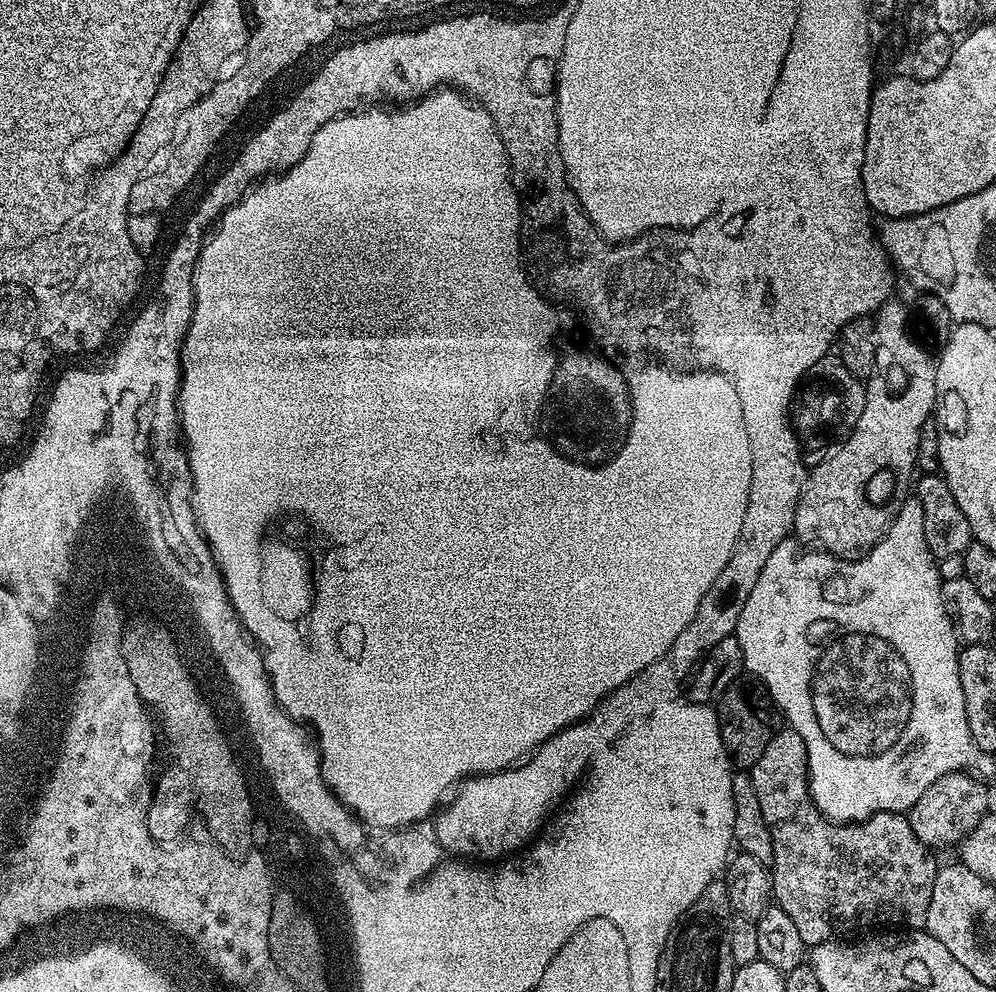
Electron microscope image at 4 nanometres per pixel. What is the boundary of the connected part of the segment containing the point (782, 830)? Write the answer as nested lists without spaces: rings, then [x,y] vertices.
[[[791,730],[777,731],[770,738],[766,750],[762,750],[762,758],[754,762],[750,770],[754,782],[754,794],[758,794],[758,806],[762,806],[762,818],[766,818],[770,838],[772,839],[772,863],[770,865],[770,879],[772,882],[772,896],[775,903],[786,914],[790,914],[790,922],[794,922],[794,930],[802,934],[802,942],[806,946],[825,944],[828,940],[837,939],[838,934],[848,934],[851,928],[868,928],[875,920],[889,920],[892,926],[907,926],[912,930],[923,929],[926,925],[926,914],[930,910],[930,894],[934,894],[934,878],[938,871],[938,864],[931,860],[929,849],[914,834],[907,815],[898,812],[879,812],[866,821],[850,824],[837,824],[824,819],[816,805],[812,802],[812,795],[808,793],[808,759],[806,758],[806,746],[802,738]]]

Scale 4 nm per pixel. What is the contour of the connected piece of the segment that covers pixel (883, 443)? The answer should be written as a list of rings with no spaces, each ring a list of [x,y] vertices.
[[[891,300],[885,301],[875,311],[873,319],[873,331],[872,338],[876,340],[876,350],[874,352],[874,366],[872,368],[872,374],[869,380],[866,380],[866,391],[864,394],[864,409],[862,414],[858,418],[858,422],[852,428],[851,432],[840,441],[839,444],[835,445],[827,454],[824,456],[816,465],[811,465],[810,471],[807,473],[804,489],[800,495],[800,501],[796,507],[796,513],[794,514],[794,522],[792,527],[794,529],[794,536],[797,541],[803,542],[808,546],[815,546],[817,549],[829,552],[832,556],[842,556],[845,558],[856,558],[865,552],[869,552],[872,547],[879,542],[881,536],[884,535],[889,523],[889,513],[884,513],[885,510],[881,505],[872,504],[871,501],[865,496],[865,488],[870,482],[870,478],[874,477],[878,471],[884,469],[891,469],[893,473],[900,474],[900,472],[908,472],[912,468],[912,463],[916,460],[916,447],[920,444],[920,427],[924,423],[929,423],[930,417],[933,415],[936,406],[936,370],[934,367],[934,360],[927,349],[920,343],[918,343],[912,336],[909,330],[910,326],[910,314],[905,308],[898,302],[891,302]]]

